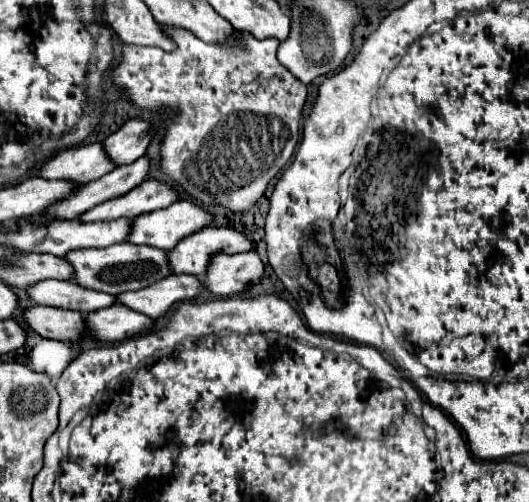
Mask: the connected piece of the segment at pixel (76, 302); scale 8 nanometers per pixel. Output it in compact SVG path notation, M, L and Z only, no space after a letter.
M45 280L35 286L31 286L29 296L43 306L57 306L57 308L69 308L77 310L81 314L89 314L107 306L113 306L117 302L117 296L103 294L97 290L87 290L73 280L61 282L61 280Z

